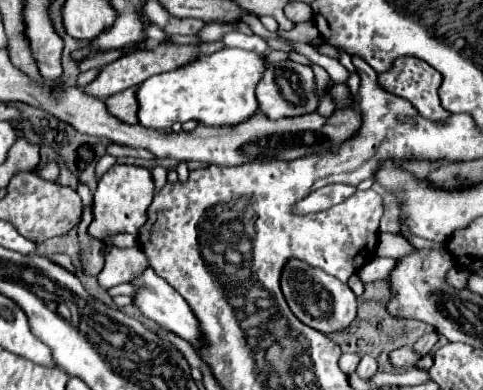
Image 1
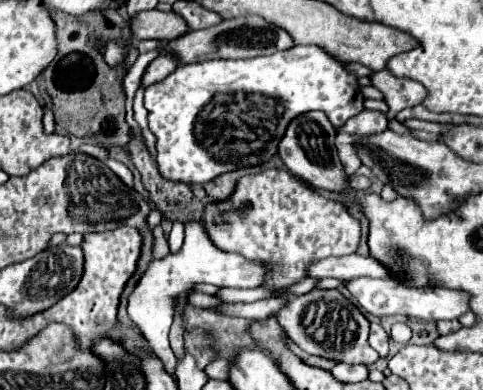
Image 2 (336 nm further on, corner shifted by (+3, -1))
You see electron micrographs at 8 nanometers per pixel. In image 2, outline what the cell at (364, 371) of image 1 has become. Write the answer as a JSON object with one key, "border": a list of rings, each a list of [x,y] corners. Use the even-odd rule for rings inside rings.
{"border":[[[378,323],[370,325],[370,345],[380,353],[380,357],[388,355],[388,333]]]}

